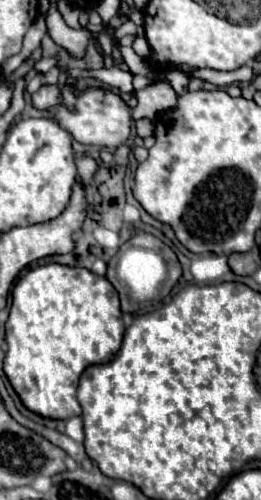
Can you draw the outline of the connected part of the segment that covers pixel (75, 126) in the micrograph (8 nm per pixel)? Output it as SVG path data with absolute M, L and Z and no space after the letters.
M45 84L35 94L31 94L31 104L37 110L53 112L53 120L65 128L77 142L81 144L101 144L101 146L119 146L129 138L131 132L131 112L125 100L109 90L109 88L95 88L87 86L75 98L75 112L63 104L63 96L57 84Z

